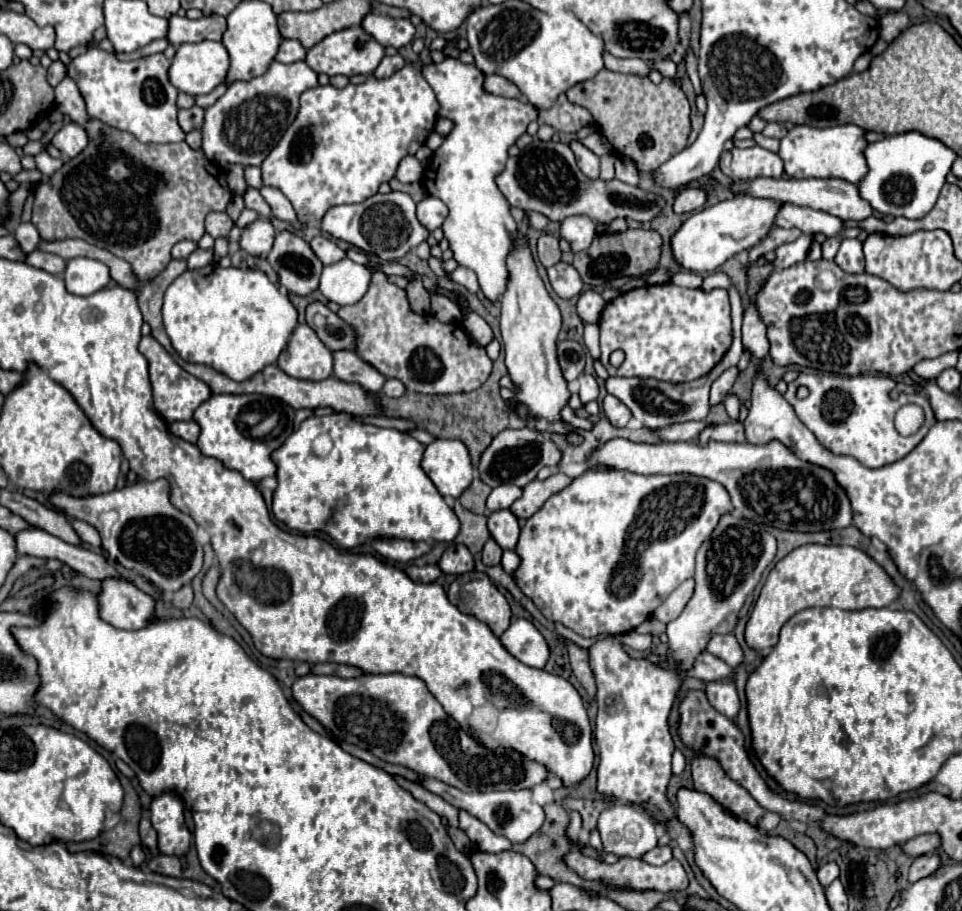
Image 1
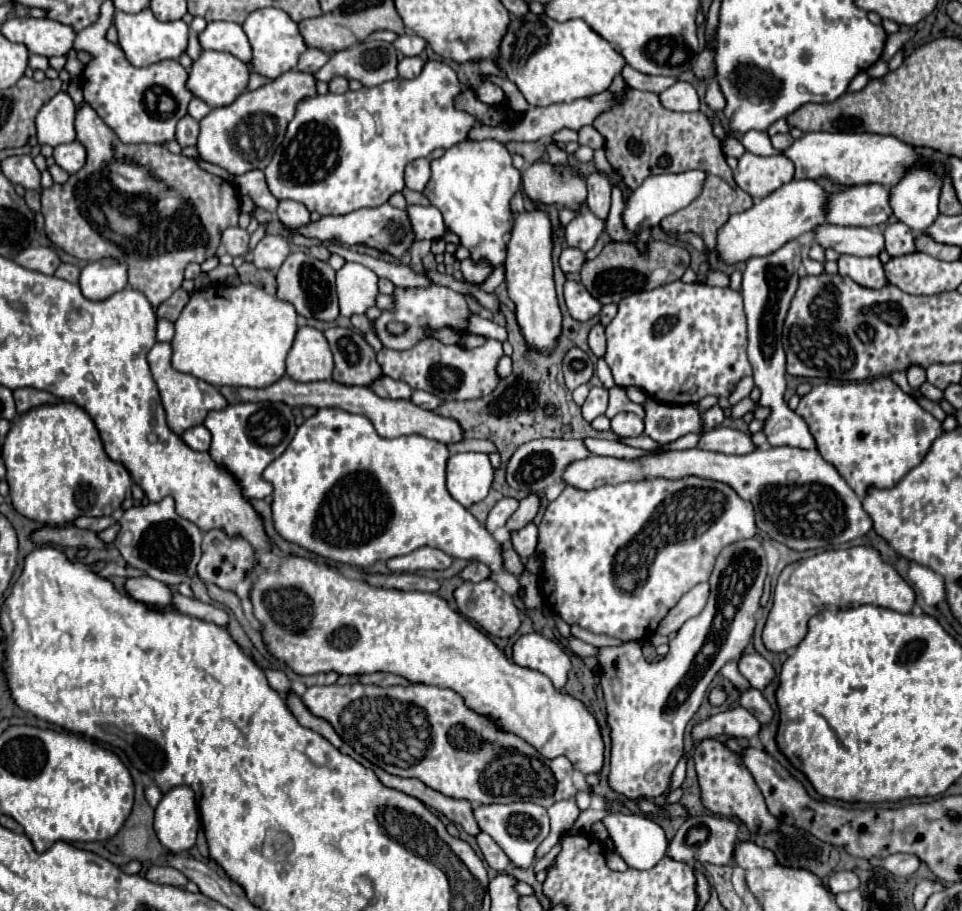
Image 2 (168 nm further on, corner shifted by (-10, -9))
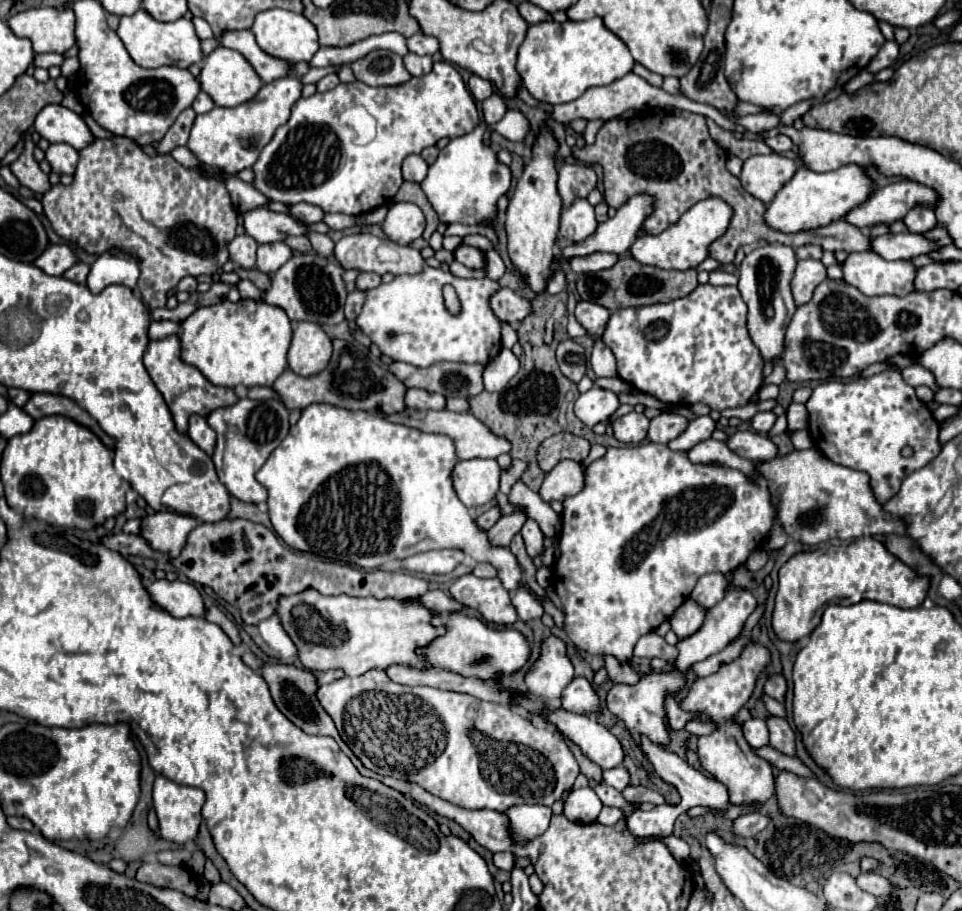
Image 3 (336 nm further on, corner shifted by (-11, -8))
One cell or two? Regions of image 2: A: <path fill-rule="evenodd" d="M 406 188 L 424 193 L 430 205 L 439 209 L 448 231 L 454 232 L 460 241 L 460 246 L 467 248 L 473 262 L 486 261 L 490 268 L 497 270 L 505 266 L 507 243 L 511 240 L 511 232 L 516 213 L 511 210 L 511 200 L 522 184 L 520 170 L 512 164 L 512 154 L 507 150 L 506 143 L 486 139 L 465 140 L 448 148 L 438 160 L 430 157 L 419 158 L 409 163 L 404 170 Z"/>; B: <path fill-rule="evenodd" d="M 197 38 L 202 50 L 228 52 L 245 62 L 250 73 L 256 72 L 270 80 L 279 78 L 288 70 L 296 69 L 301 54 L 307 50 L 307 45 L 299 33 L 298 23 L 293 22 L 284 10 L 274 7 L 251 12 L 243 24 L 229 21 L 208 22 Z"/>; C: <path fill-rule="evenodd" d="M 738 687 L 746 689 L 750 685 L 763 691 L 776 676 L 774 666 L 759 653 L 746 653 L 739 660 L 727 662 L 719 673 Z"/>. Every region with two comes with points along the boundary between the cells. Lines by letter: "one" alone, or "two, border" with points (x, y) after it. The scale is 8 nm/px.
A: two, border (430, 159), (431, 172), (424, 192)
B: two, border (242, 24), (242, 30), (251, 49), (248, 65)
C: two, border (736, 661), (738, 671), (750, 684)

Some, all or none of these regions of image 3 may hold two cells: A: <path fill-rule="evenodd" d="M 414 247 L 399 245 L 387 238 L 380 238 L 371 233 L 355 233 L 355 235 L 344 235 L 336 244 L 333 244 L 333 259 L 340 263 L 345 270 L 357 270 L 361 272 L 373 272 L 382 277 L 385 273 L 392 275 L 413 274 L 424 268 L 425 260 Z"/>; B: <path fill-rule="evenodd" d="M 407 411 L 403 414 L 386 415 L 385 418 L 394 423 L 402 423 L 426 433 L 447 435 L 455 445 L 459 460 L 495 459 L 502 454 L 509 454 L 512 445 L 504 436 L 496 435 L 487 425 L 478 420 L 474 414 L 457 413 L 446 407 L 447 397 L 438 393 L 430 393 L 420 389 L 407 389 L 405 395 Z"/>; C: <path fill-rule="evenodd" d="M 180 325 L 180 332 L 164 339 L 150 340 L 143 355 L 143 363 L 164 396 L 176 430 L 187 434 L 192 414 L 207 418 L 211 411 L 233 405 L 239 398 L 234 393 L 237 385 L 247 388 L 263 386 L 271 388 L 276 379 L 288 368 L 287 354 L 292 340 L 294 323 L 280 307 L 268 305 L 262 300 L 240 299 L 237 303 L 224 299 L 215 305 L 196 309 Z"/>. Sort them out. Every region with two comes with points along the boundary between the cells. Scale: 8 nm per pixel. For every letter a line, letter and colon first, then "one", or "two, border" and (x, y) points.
A: one
B: two, border (407, 408), (436, 410), (446, 408)
C: two, border (179, 334), (181, 357), (186, 362), (193, 364), (214, 384), (230, 386), (232, 388)

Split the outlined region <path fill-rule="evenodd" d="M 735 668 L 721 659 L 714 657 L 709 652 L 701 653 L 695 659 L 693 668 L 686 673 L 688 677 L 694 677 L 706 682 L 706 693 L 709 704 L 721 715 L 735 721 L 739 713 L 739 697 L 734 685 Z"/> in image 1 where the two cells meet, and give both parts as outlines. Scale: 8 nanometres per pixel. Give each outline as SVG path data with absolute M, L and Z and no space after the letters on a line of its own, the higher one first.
M709 652L701 653L695 659L693 668L686 673L688 677L701 679L706 683L722 680L734 680L735 668L721 659L714 657Z
M722 680L706 683L706 693L709 704L721 715L735 721L739 713L739 697L734 680Z

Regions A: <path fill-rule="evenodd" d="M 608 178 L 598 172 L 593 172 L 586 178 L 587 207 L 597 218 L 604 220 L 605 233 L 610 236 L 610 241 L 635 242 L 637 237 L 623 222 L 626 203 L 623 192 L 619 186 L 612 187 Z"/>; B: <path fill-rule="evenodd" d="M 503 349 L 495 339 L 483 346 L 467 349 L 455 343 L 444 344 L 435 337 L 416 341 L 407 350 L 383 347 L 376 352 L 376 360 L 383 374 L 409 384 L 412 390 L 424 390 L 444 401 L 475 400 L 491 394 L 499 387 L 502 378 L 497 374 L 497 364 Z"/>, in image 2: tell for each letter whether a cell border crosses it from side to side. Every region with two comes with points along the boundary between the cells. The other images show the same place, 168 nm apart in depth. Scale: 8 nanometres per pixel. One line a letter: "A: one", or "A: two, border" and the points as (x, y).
A: two, border (612, 187), (608, 214), (604, 221)
B: one

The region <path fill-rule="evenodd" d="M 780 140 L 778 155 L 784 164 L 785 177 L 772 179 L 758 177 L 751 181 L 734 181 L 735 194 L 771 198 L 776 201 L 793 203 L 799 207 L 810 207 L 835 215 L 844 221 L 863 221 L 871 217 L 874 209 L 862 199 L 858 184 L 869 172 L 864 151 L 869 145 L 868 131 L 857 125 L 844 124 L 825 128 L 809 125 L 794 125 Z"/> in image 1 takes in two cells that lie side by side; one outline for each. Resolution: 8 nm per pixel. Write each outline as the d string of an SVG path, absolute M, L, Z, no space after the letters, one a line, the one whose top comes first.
M844 124L825 128L809 125L794 125L787 135L780 140L778 155L784 164L785 177L792 179L829 179L839 178L859 184L866 172L864 151L869 145L866 138L868 131L857 125Z
M758 177L751 181L734 181L732 191L735 194L748 194L752 197L771 198L776 201L785 203L793 203L799 207L810 207L819 211L825 211L830 215L835 215L844 221L863 221L871 217L874 209L870 207L870 203L862 199L858 190L858 184L845 181L845 179L829 178L829 179L792 179L782 177L780 179L772 179L766 177Z

